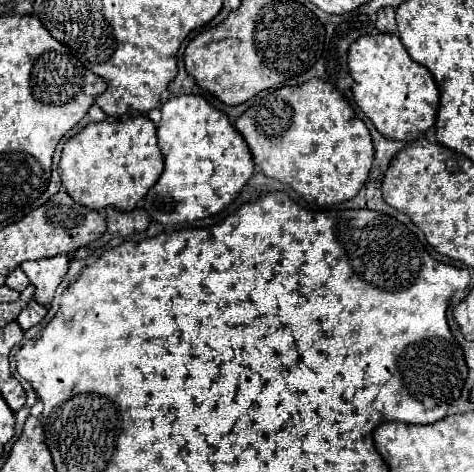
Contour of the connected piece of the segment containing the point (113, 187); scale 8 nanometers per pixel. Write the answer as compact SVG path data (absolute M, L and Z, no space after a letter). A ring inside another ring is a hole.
M131 117L127 121L89 123L63 145L59 175L77 203L101 211L113 207L117 211L133 211L147 191L163 173L163 155L157 143L157 127L145 117Z

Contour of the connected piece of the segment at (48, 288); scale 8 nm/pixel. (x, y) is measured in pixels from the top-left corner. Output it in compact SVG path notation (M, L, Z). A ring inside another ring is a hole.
M55 255L47 259L35 259L21 263L21 269L29 277L29 281L35 285L35 301L41 305L49 305L55 289L63 281L67 269L69 269L69 257L67 255Z

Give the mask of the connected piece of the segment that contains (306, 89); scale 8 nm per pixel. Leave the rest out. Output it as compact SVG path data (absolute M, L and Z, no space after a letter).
M319 79L257 97L235 121L235 129L249 145L253 161L265 177L287 183L307 203L319 207L353 199L365 185L373 163L375 151L369 129L361 119L355 119L349 101L331 83Z

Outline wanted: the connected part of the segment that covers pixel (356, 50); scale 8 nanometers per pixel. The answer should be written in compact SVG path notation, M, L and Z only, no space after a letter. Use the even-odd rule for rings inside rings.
M397 33L363 35L349 47L349 75L353 79L353 99L373 121L375 129L397 141L415 141L435 125L439 107L439 89L433 75L415 63L403 47Z

